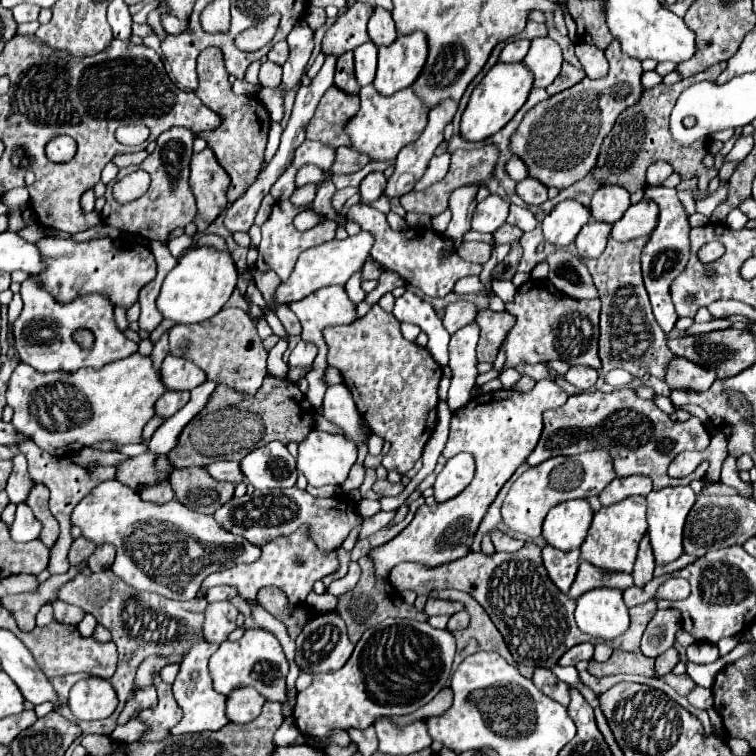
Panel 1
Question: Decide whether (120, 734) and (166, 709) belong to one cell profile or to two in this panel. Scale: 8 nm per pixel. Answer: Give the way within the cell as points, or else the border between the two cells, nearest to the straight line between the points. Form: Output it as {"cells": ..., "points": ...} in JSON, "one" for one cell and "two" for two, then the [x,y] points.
{"cells":"two","points":[[136,716],[143,724],[147,725],[147,730],[145,730],[138,743]]}

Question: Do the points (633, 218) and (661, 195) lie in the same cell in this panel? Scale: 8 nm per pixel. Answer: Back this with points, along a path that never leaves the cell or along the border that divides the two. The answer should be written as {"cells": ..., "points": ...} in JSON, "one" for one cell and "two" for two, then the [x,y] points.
{"cells":"two","points":[[645,197],[646,201],[653,201],[660,210],[660,215],[658,215],[657,227],[653,230],[653,233],[651,235]]}

